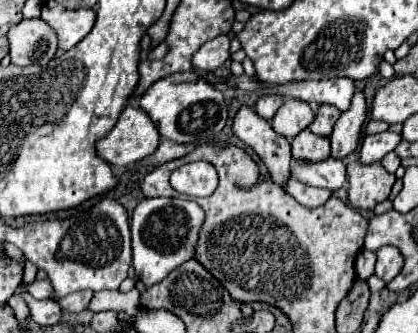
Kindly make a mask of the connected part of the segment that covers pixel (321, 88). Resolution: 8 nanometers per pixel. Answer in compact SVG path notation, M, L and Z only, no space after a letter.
M345 77L321 79L321 81L293 81L285 85L271 85L281 97L293 97L309 103L313 109L321 105L333 105L339 111L349 109L355 83Z

